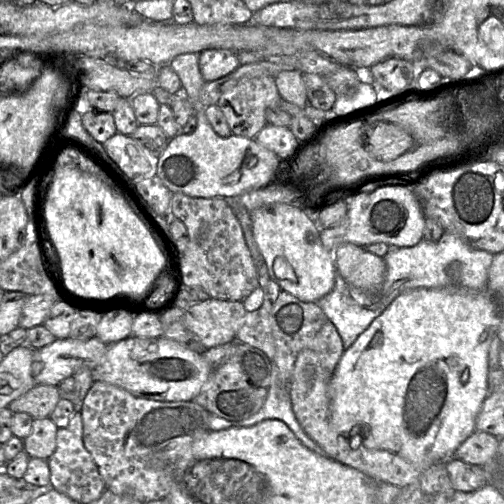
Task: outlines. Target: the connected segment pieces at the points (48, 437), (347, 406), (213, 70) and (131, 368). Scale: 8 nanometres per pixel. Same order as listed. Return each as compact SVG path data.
M50 417L34 419L32 431L24 442L24 451L30 458L48 460L56 448L58 427Z
M420 288L402 293L360 334L355 342L343 352L329 380L330 422L337 432L348 436L357 436L361 444L370 449L391 451L418 468L427 469L440 461L450 459L458 446L475 430L475 423L484 399L489 393L488 386L488 350L497 334L500 323L498 305L493 302L488 291L461 291L447 288Z
M207 49L199 53L199 68L204 81L213 81L240 66L237 52L228 49Z
M130 336L107 345L102 362L92 370L92 377L94 381L117 386L148 400L193 401L211 372L211 367L201 354L173 340Z

